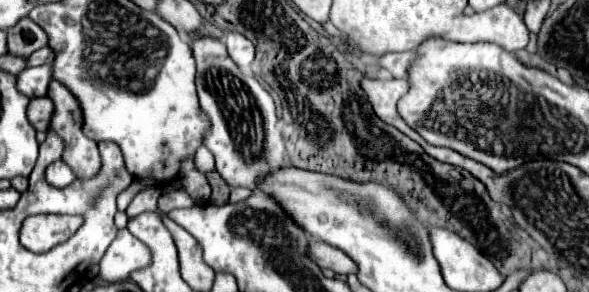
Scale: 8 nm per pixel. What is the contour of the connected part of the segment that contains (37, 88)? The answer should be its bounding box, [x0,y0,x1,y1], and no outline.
[18,66,52,98]

